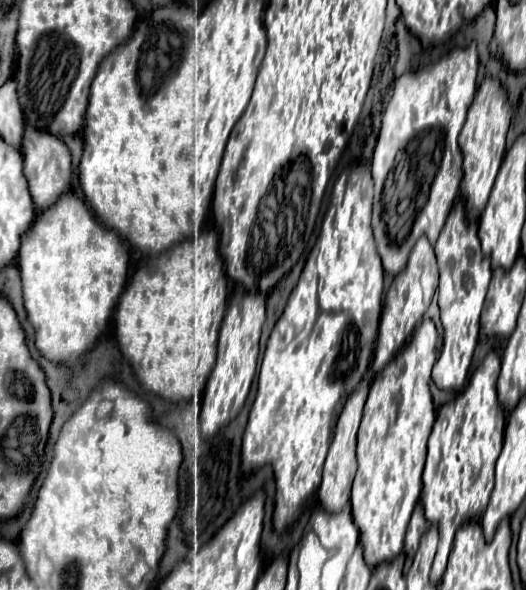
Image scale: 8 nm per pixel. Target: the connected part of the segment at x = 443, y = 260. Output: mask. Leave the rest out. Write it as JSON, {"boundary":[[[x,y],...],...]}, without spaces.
{"boundary":[[[459,200],[448,219],[440,237],[434,245],[438,267],[440,267],[440,287],[438,287],[438,305],[440,305],[440,319],[444,325],[444,341],[438,361],[432,371],[432,379],[440,389],[446,391],[460,391],[464,389],[472,353],[478,341],[480,329],[480,315],[492,276],[490,259],[484,257],[478,237],[478,225],[466,219],[466,211],[462,200]]]}

